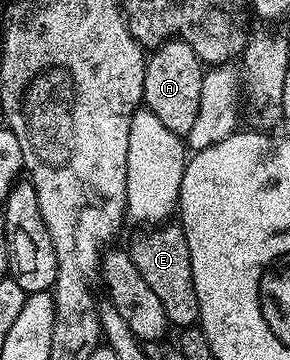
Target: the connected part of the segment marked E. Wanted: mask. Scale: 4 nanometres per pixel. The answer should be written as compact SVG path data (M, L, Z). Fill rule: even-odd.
M159 224L148 234L143 234L132 246L129 253L133 264L137 264L137 272L145 276L145 284L153 288L153 292L161 299L165 308L165 316L172 327L182 328L194 326L199 321L199 305L197 292L193 288L193 268L189 256L189 240L185 240L182 225Z

